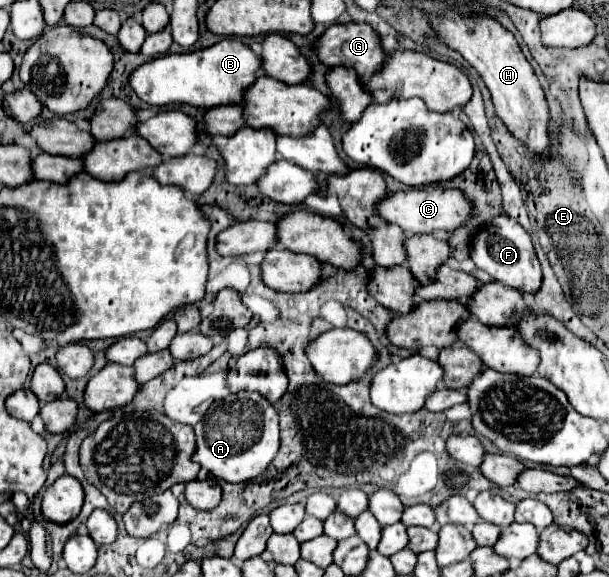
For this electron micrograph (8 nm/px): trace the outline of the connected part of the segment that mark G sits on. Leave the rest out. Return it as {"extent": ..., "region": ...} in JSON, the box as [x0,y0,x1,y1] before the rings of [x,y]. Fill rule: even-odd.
{"extent":[315,23,387,81],"region":[[[347,23],[347,25],[331,25],[323,37],[317,41],[315,45],[315,51],[317,51],[317,57],[319,61],[323,61],[325,65],[343,65],[343,67],[353,67],[359,75],[359,79],[367,81],[381,65],[383,65],[383,59],[387,57],[383,45],[381,45],[381,39],[379,39],[379,33],[371,27],[371,25],[359,25],[359,23]]]}

